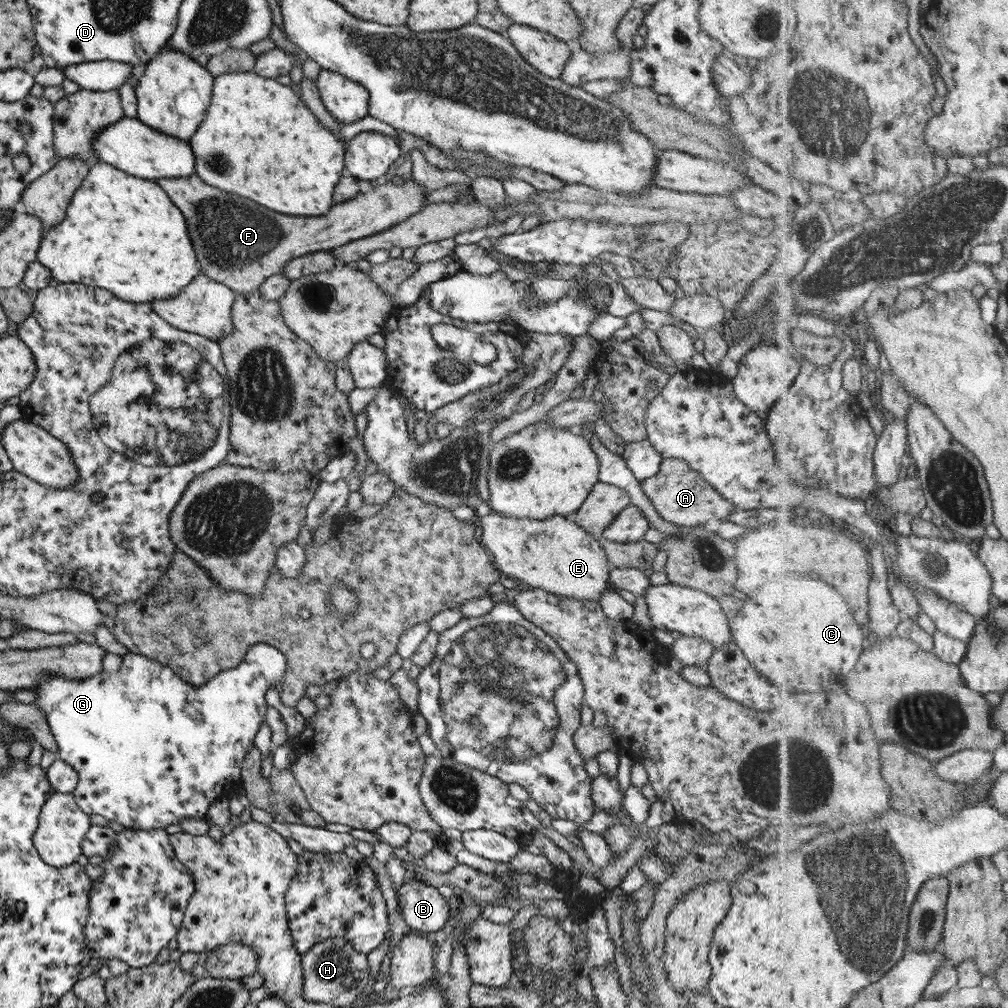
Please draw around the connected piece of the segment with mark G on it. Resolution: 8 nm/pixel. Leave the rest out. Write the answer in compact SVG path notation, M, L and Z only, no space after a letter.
M253 644L247 649L247 652L241 659L241 662L235 667L226 671L219 671L212 675L208 681L202 685L191 686L187 681L181 680L167 665L159 661L153 661L149 657L137 653L125 653L122 656L122 663L119 670L115 672L98 672L96 675L87 678L77 678L71 680L58 674L46 674L38 684L34 684L30 691L37 694L35 704L45 715L46 727L50 728L51 734L57 745L57 758L71 765L78 774L78 781L71 794L77 808L81 812L88 814L99 814L107 821L115 822L125 829L165 829L169 825L179 824L183 818L195 818L204 820L210 804L218 801L220 797L231 797L237 786L241 783L240 768L244 756L248 750L254 746L254 736L259 725L264 720L266 713L265 700L263 695L267 688L276 687L282 681L286 667L285 657L272 646L268 644Z

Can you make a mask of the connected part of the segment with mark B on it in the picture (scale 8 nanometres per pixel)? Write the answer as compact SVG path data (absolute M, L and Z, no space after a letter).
M406 877L396 896L401 918L414 932L429 937L449 918L447 901L433 886L421 884L417 878Z

